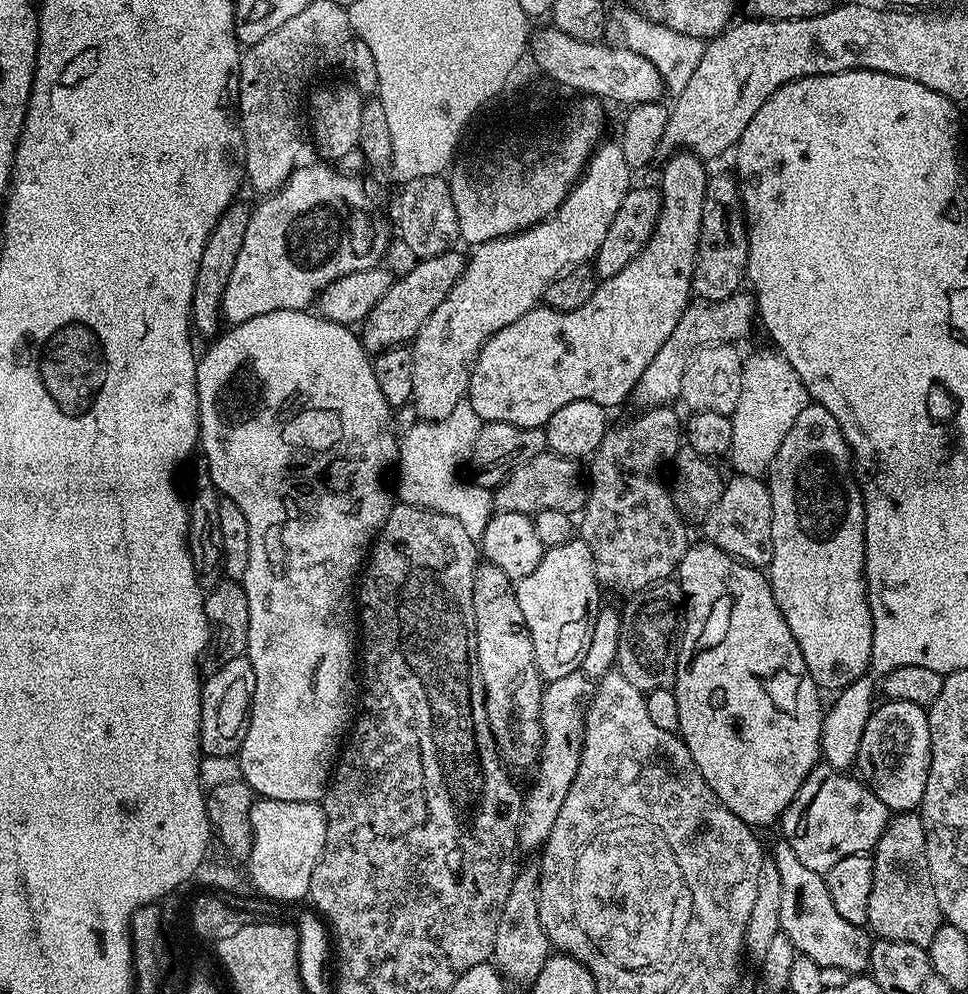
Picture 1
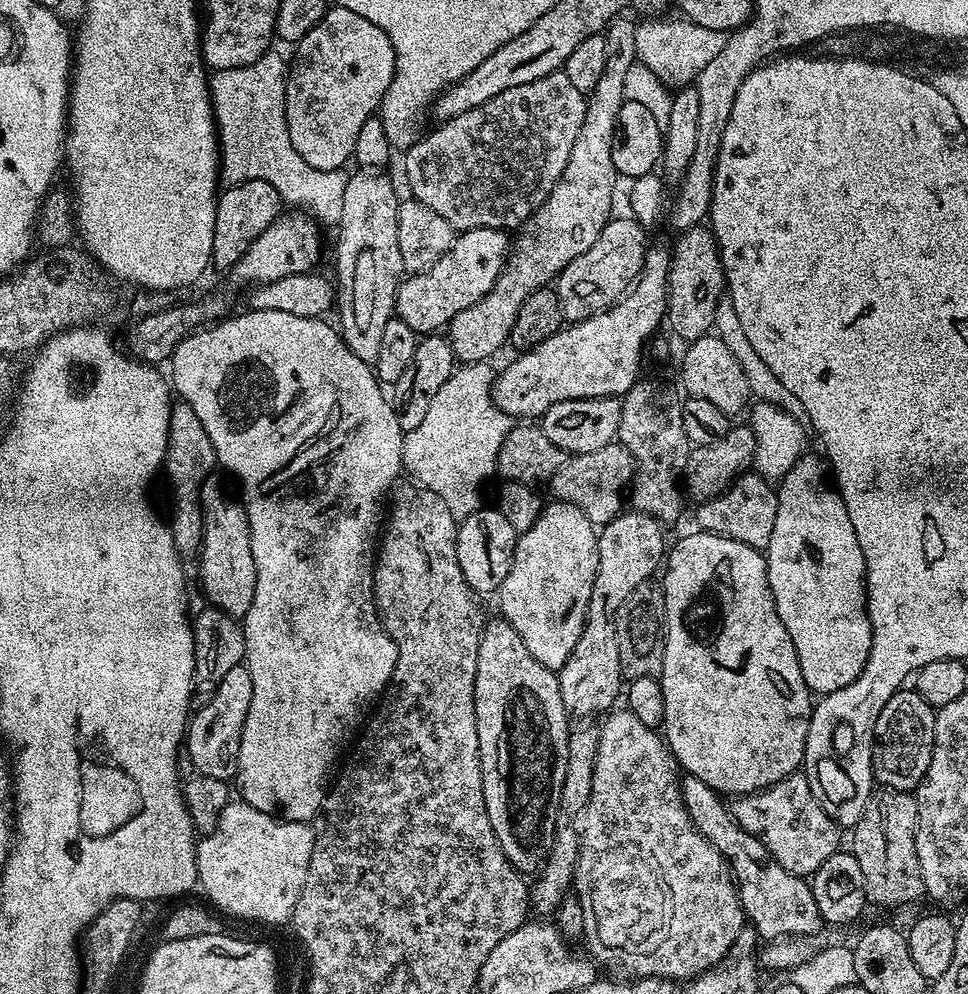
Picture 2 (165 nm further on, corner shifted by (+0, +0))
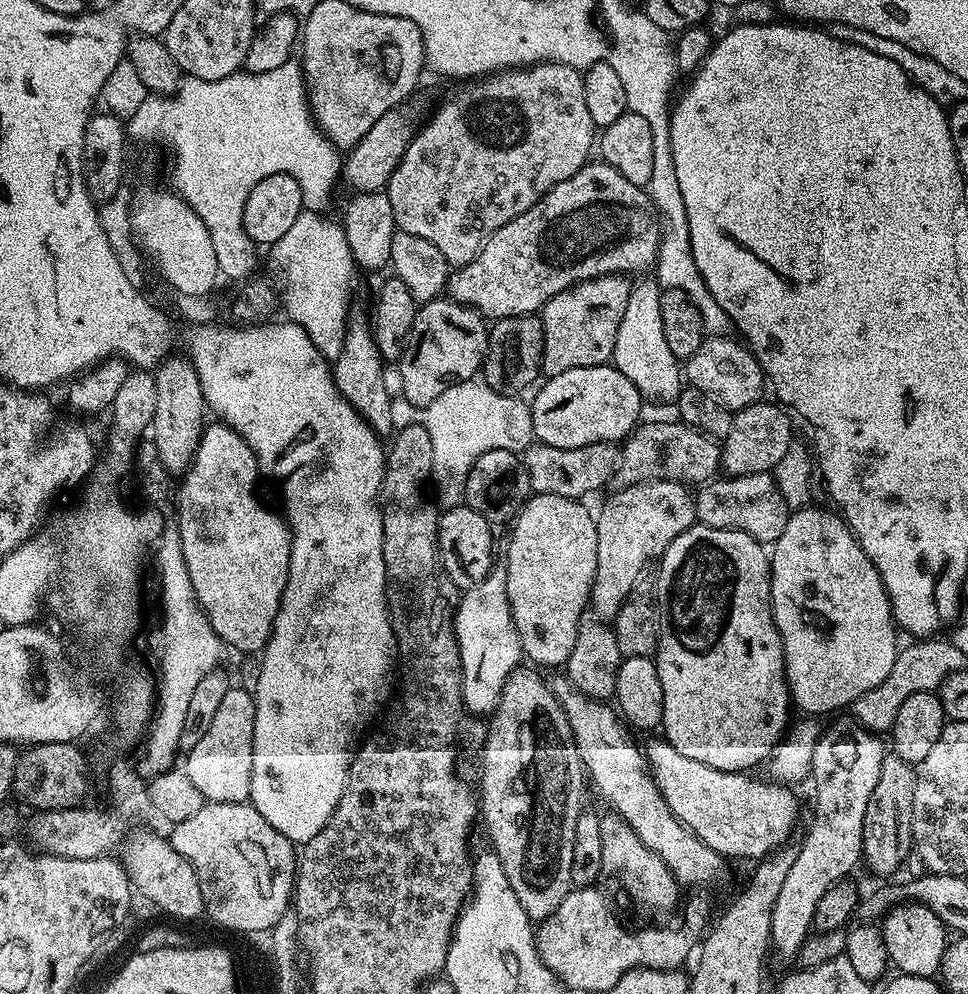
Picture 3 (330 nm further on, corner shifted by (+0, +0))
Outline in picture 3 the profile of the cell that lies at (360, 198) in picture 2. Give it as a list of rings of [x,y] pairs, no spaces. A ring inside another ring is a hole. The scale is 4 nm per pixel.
[[[349,319],[348,331],[344,333],[344,349],[336,357],[332,368],[332,381],[336,383],[336,389],[342,394],[342,398],[350,402],[350,406],[354,406],[356,413],[381,438],[387,437],[393,431],[392,396],[388,393],[387,382],[384,381],[384,368],[386,364],[380,359],[380,351],[372,337],[369,321]]]

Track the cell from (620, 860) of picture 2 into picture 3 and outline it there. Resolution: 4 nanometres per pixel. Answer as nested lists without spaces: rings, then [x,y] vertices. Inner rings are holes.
[[[605,815],[601,819],[602,826],[602,866],[604,872],[616,872],[622,887],[628,891],[628,896],[644,912],[668,912],[676,903],[679,905],[681,885],[672,877],[672,871],[666,866],[654,850],[650,850],[640,841],[638,834],[630,830],[630,826],[621,816]]]

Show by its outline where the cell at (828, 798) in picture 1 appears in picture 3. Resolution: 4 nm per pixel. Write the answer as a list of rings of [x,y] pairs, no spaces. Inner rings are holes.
[[[663,738],[650,741],[648,748],[646,744],[646,764],[674,818],[718,855],[741,856],[744,860],[759,862],[791,841],[788,839],[800,816],[800,804],[791,787],[775,782],[759,784],[742,772],[702,766],[702,762],[678,754],[678,750]]]

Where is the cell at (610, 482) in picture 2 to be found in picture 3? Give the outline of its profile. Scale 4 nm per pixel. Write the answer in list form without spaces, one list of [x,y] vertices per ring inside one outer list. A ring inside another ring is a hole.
[[[676,418],[643,424],[633,428],[627,439],[619,445],[620,457],[614,477],[617,485],[645,484],[648,480],[673,480],[685,486],[703,486],[721,471],[721,445],[704,432],[691,428]]]

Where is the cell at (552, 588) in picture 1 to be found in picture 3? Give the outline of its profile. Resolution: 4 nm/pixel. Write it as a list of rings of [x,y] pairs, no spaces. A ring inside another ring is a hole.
[[[558,494],[528,496],[511,525],[512,541],[508,544],[506,570],[506,594],[518,630],[520,650],[536,664],[567,665],[570,650],[574,650],[574,638],[578,638],[580,620],[586,614],[592,594],[592,583],[598,566],[598,530],[595,515],[588,513],[587,503],[570,498],[558,498]]]

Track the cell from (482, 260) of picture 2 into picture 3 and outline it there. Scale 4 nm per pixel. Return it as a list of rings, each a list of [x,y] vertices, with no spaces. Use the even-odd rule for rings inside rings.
[[[589,162],[566,182],[558,182],[530,210],[518,214],[480,248],[473,260],[459,265],[449,275],[447,295],[460,304],[470,306],[475,312],[495,322],[511,316],[531,316],[539,313],[545,302],[583,280],[599,276],[644,274],[656,263],[660,245],[661,221],[652,200],[644,188],[622,178],[614,166],[603,162]]]

